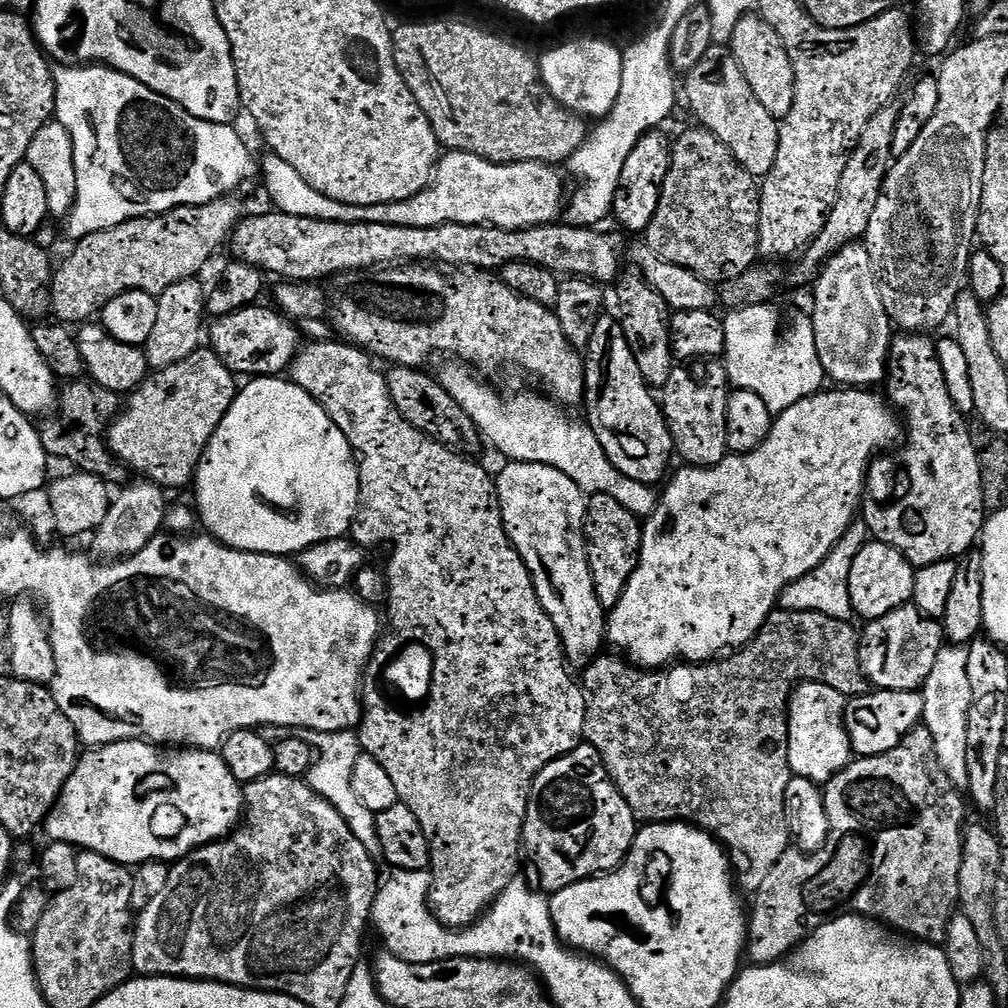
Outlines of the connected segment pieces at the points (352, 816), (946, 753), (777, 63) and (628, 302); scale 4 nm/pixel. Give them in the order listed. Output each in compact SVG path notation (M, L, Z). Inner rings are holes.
M352 730L347 732L305 731L302 738L314 750L312 769L307 774L306 783L319 796L326 798L326 802L330 802L334 806L334 810L338 810L338 814L342 814L342 818L346 818L346 826L350 826L350 830L354 830L354 838L358 838L358 842L362 842L362 846L366 846L368 852L379 853L380 843L378 842L378 830L376 829L376 813L366 810L366 806L362 806L362 802L358 802L358 797L354 794L354 782L352 781L354 762L358 762L358 758L362 755L359 735Z
M945 646L941 648L934 661L934 670L926 678L922 689L924 694L923 727L930 730L934 738L934 750L942 770L952 779L957 788L968 786L968 767L966 766L966 722L970 714L970 674L966 672L968 649L964 646Z
M758 14L742 18L730 41L732 56L742 70L742 78L750 82L750 90L775 120L784 121L794 106L794 66L790 66L790 54L782 46L782 38Z
M639 274L623 277L624 285L620 288L619 322L626 334L626 342L630 342L630 350L634 354L634 362L638 362L638 370L642 370L642 378L646 378L649 388L662 390L670 378L674 367L672 350L672 317L666 298L658 294Z

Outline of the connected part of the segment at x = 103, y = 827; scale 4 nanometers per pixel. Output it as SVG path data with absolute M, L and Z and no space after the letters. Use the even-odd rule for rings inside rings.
M123 740L81 755L48 816L46 833L49 841L97 852L122 866L139 866L149 862L175 862L196 848L223 840L241 823L244 811L242 786L226 770L219 751Z

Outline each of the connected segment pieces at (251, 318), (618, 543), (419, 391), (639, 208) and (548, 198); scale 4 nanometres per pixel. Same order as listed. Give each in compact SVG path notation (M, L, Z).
M260 307L243 308L229 316L221 316L213 323L216 325L212 328L210 341L212 351L222 358L233 374L244 375L244 378L279 377L287 373L302 347L301 331L289 317L271 307Z
M606 494L589 495L584 509L584 543L588 550L588 565L598 602L604 609L618 606L634 570L640 564L642 546L641 517L630 514L622 502Z
M395 365L387 371L385 380L395 408L415 429L469 458L478 455L476 453L484 447L484 439L473 420L433 375L428 376L420 368Z
M649 130L647 134L630 150L630 158L626 158L626 166L622 166L622 178L618 178L618 190L614 194L611 215L628 232L647 233L650 222L654 222L654 214L658 211L658 198L662 198L662 182L666 182L666 174L672 165L673 141L668 140L664 132Z
M448 150L436 162L436 170L432 173L432 182L423 188L414 198L394 204L379 204L359 208L353 204L343 204L337 200L318 194L290 166L290 162L282 162L275 154L268 154L264 160L264 188L272 199L271 207L277 212L294 214L298 218L314 218L315 220L338 220L342 224L389 224L390 226L410 226L411 228L433 228L443 224L486 224L502 230L518 230L519 228L538 228L543 224L555 224L561 219L566 208L566 192L564 196L564 180L560 177L561 169L551 164L538 162L518 162L517 164L495 164L475 156L473 152Z

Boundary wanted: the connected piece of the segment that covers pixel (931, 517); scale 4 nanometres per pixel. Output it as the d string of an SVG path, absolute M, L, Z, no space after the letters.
M900 334L892 341L892 351L888 354L888 374L886 377L886 399L893 409L898 413L902 421L903 431L906 439L903 441L904 464L896 468L896 460L892 454L884 454L873 460L868 468L868 479L866 481L866 491L862 501L862 523L868 528L871 539L881 544L889 544L891 548L897 548L900 553L907 558L913 568L925 568L931 564L937 564L943 560L963 557L973 551L972 543L981 539L984 522L986 519L986 509L984 507L984 491L982 490L982 470L980 469L980 452L978 444L972 441L972 432L968 429L969 421L960 413L958 406L954 406L954 398L950 398L950 390L946 390L946 378L942 378L942 362L938 362L936 353L936 340L928 334Z

